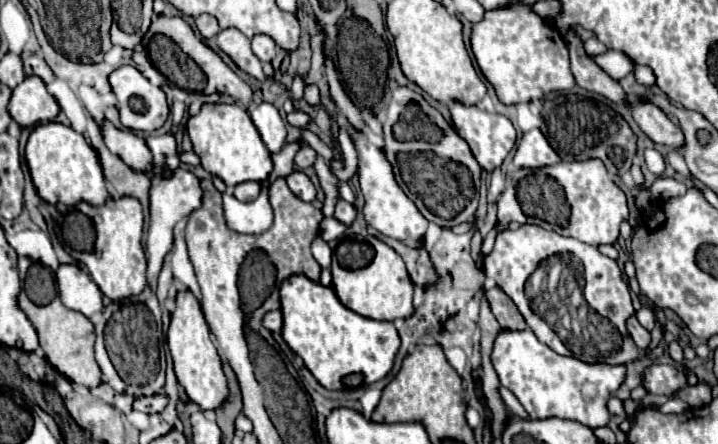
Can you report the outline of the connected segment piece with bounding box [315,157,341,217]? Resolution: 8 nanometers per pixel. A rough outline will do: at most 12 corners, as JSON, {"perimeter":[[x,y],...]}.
{"perimeter":[[323,157],[315,173],[325,193],[323,215],[333,215],[339,197],[339,179]]}

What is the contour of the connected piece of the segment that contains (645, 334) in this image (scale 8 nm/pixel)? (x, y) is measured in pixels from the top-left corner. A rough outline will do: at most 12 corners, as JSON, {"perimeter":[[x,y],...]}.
{"perimeter":[[635,315],[629,317],[627,329],[637,347],[645,349],[651,335],[639,325]]}

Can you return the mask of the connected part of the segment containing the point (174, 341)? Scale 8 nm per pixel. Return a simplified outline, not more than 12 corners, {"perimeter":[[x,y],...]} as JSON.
{"perimeter":[[177,295],[167,345],[177,381],[203,411],[227,399],[209,325]]}

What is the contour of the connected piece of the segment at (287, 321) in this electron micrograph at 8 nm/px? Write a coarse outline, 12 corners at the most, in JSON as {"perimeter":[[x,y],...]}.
{"perimeter":[[303,275],[279,295],[281,335],[325,389],[387,377],[393,323],[349,311]]}

